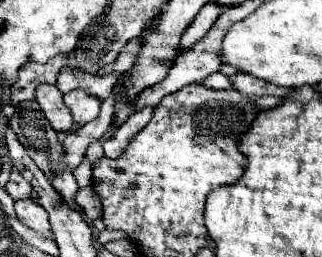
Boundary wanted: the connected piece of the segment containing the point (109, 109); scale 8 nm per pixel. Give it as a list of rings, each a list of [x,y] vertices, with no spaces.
[[[113,95],[107,97],[101,105],[101,115],[95,121],[71,131],[65,137],[65,141],[63,141],[63,151],[65,151],[63,163],[67,165],[68,169],[75,169],[81,163],[81,159],[85,157],[85,151],[87,151],[89,143],[99,141],[101,135],[109,129],[109,121],[113,119],[113,109],[115,109],[113,101],[115,101]]]

